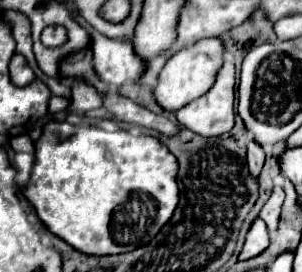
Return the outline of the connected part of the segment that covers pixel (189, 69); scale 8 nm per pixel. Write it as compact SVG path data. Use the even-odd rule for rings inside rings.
M203 39L201 43L195 43L193 47L185 47L185 51L175 53L165 63L165 67L159 75L159 83L155 87L157 103L167 111L177 111L183 105L205 95L213 87L215 77L223 65L223 51L225 51L223 39Z

